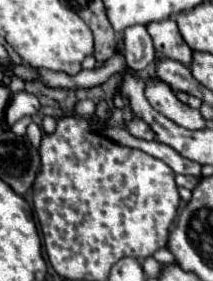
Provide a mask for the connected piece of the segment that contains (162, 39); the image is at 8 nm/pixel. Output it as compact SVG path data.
M167 18L167 20L161 20L161 22L151 22L147 26L147 30L149 30L159 54L163 54L167 58L173 58L173 60L177 60L185 66L191 64L193 50L181 38L179 28L177 28L173 18Z

